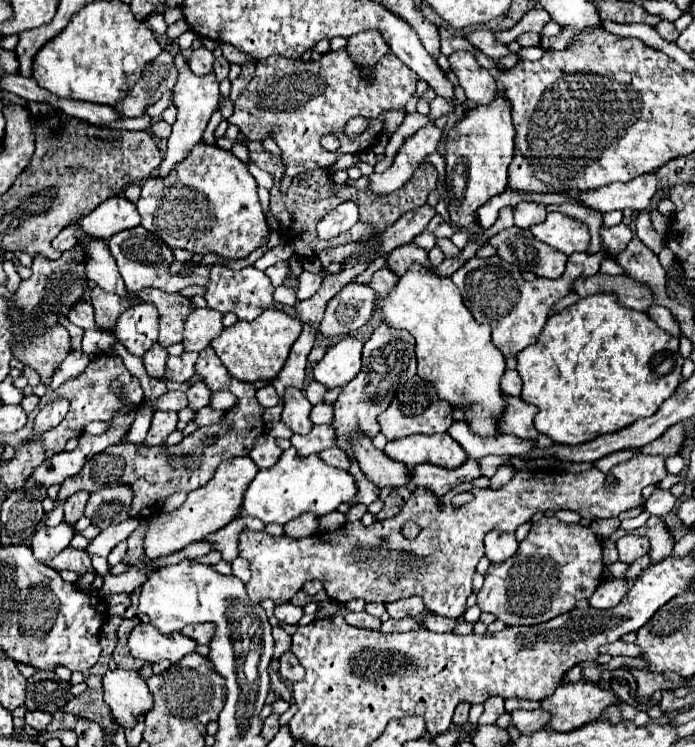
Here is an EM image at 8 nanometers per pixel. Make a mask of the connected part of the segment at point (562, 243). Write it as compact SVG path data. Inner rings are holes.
M550 212L548 218L542 224L532 226L530 232L538 240L550 244L552 248L556 248L568 256L572 252L586 252L586 248L590 244L588 226L562 212Z

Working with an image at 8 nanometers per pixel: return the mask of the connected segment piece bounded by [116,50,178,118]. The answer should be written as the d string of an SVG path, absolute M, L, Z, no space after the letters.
M164 50L158 58L154 58L144 66L142 78L134 84L132 94L128 94L122 100L122 106L116 104L116 110L126 118L134 118L136 114L142 114L148 104L156 102L166 90L174 88L176 78L178 78L178 70L174 64L174 56L168 50Z

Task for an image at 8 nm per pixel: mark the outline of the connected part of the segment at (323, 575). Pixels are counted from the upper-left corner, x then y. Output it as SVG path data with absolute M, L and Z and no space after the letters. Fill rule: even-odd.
M636 454L632 460L628 460L628 462L622 462L622 464L618 464L618 466L614 466L610 472L616 476L616 480L618 480L618 484L616 486L612 486L612 488L606 488L604 486L604 480L606 480L606 476L598 470L598 468L592 468L592 470L588 470L588 472L546 472L546 470L522 470L522 472L518 472L506 486L502 486L502 488L498 488L498 490L492 490L492 488L476 488L474 484L470 484L470 482L466 482L466 484L458 484L456 488L452 488L444 498L442 498L442 502L436 498L436 496L432 496L432 492L428 492L426 488L416 488L414 492L412 492L412 498L404 504L404 508L396 514L396 516L392 516L392 518L388 518L388 520L382 520L382 522L374 522L374 524L370 524L370 526L364 526L362 522L346 522L338 532L330 532L330 534L322 534L322 536L308 536L308 538L288 538L288 536L270 536L270 534L266 534L266 532L250 532L250 530L246 530L246 532L242 532L240 534L240 556L242 558L246 558L248 562L250 562L250 570L252 570L252 578L250 578L250 586L246 586L246 592L248 592L248 598L252 600L252 602L256 602L256 604L260 604L262 600L266 600L266 598L270 598L270 600L274 600L276 602L276 606L280 606L280 604L284 604L284 602L290 602L290 598L302 588L302 584L304 582L308 582L308 580L320 580L320 582L324 582L326 584L326 592L328 592L328 596L332 598L332 600L336 600L336 602L348 602L348 600L352 600L352 598L364 598L366 602L394 602L394 600L400 600L400 598L410 598L410 596L420 596L422 600L424 600L424 606L430 610L430 612L434 612L434 614L440 614L440 616L448 616L448 618L460 618L462 614L464 614L464 606L466 606L466 598L472 594L472 576L474 576L474 570L476 570L476 564L478 564L478 560L484 556L484 536L488 534L488 532L492 532L492 530L500 530L500 532L514 532L520 524L524 524L524 522L528 522L536 512L546 512L546 510L562 510L562 508L566 508L566 510L574 510L574 512L578 512L582 518L586 518L586 520L602 520L602 518L616 518L620 512L624 512L624 510L632 510L632 508L642 508L642 504L644 504L644 498L642 498L642 490L646 488L646 486L650 486L650 484L658 484L660 480L664 480L666 476L668 476L668 470L666 470L666 464L664 464L664 460L666 460L666 456L652 456L652 454ZM460 492L472 492L474 494L474 498L468 502L468 504L462 504L460 508L454 508L452 506L452 498L456 496L456 494L460 494ZM406 522L414 522L414 524L418 524L420 526L420 534L414 538L414 540L408 540L404 534L402 534L402 526L406 524Z

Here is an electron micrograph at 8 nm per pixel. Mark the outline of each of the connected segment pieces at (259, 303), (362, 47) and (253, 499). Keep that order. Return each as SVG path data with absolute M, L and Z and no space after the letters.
M214 264L214 270L210 272L210 282L206 284L206 302L208 302L208 308L212 310L218 310L222 314L226 312L234 312L240 320L254 320L262 314L264 308L270 308L274 304L274 298L272 298L272 292L274 292L274 284L270 282L270 278L256 270L256 268L244 268L240 272L230 272L232 276L228 276L228 280L224 282L218 282L216 280L216 272L218 272L220 264Z
M360 32L348 38L346 52L362 72L372 72L376 62L388 54L388 44L378 32Z
M290 446L282 452L282 458L272 468L260 470L256 478L250 482L244 496L244 512L254 518L260 518L264 524L286 524L304 512L316 516L330 514L342 502L352 500L356 494L358 488L350 472L328 466L318 454L312 454L308 458L298 456L298 452Z

